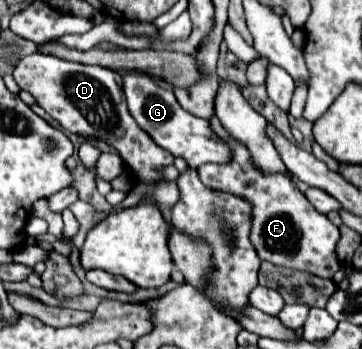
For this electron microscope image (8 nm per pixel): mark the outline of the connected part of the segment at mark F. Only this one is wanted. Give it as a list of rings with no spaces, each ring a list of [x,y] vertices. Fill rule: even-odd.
[[[215,116],[211,118],[211,126],[213,130],[217,130],[217,134],[223,140],[229,142],[233,150],[233,162],[227,166],[217,166],[217,164],[201,166],[197,168],[199,178],[205,186],[245,198],[253,206],[249,240],[259,260],[271,262],[275,266],[291,268],[291,270],[309,272],[319,278],[333,278],[333,274],[341,270],[341,262],[335,252],[337,242],[339,242],[339,228],[331,224],[325,214],[315,210],[315,206],[305,198],[305,194],[297,190],[291,176],[281,176],[281,174],[263,176],[251,164],[249,152],[239,142],[233,142],[233,138],[225,134],[225,130],[221,128]]]

